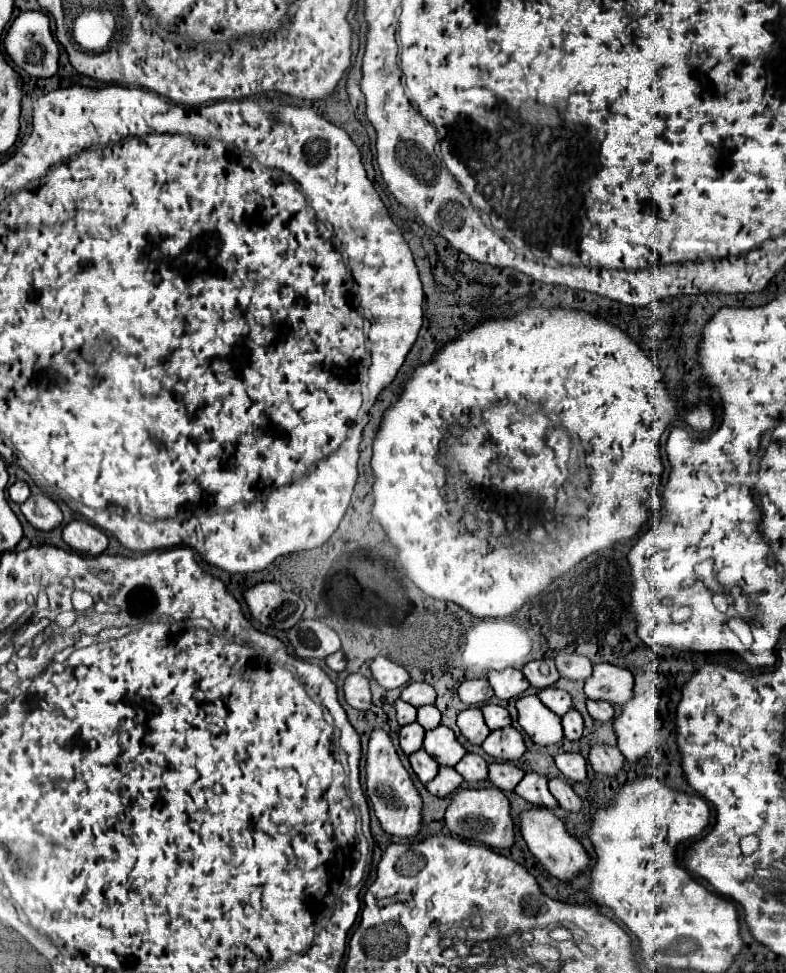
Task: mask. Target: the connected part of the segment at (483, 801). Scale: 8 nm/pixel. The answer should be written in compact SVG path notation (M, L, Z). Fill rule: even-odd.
M499 788L459 790L445 812L445 824L457 836L471 842L481 842L495 850L511 848L515 844L515 822L511 818L511 802Z

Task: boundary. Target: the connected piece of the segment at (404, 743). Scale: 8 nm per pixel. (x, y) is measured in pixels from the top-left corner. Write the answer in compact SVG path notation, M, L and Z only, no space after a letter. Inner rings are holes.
M417 722L403 726L401 732L399 732L399 744L401 744L401 748L403 748L403 752L407 756L411 756L417 750L421 750L423 748L423 740L425 740L425 730Z

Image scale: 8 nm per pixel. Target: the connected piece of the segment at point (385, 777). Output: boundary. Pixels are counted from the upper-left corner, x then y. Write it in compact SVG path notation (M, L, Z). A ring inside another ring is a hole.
M373 730L369 738L369 750L367 750L367 796L373 804L375 816L381 822L381 828L387 834L399 836L399 838L415 838L421 832L421 822L423 822L423 800L401 764L395 746L389 738L387 732L383 730Z

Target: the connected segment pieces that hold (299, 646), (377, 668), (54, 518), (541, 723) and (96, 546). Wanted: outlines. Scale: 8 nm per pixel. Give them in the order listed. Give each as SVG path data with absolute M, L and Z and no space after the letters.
M301 620L287 634L299 658L327 658L341 650L341 638L319 620Z
M379 656L379 658L373 660L371 672L373 672L375 680L377 680L383 688L387 688L387 690L391 690L391 688L401 688L401 686L405 686L405 684L409 682L409 678L411 678L409 672L407 672L401 664L397 664L397 662L389 660L389 658L383 658L383 656Z
M45 494L29 496L25 504L21 504L21 512L33 528L45 530L45 532L57 528L63 520L59 506Z
M537 696L517 700L517 722L537 746L553 746L563 740L561 718L541 704Z
M73 520L63 528L63 540L77 552L97 556L107 548L107 534L87 520Z

